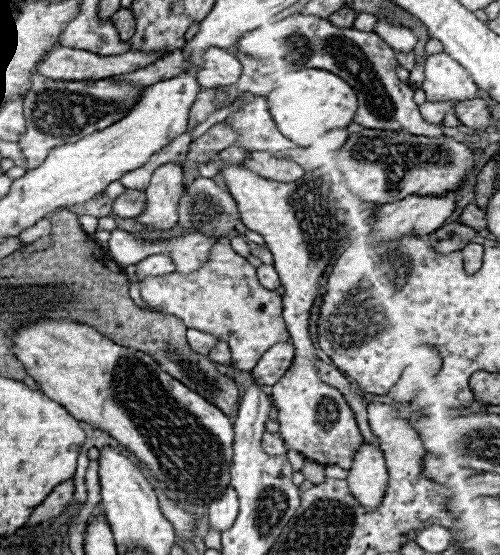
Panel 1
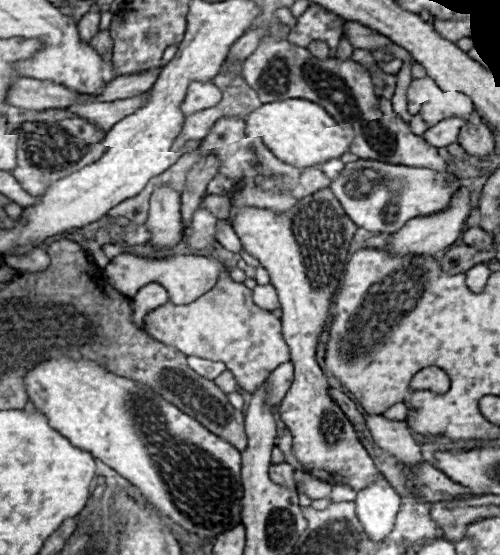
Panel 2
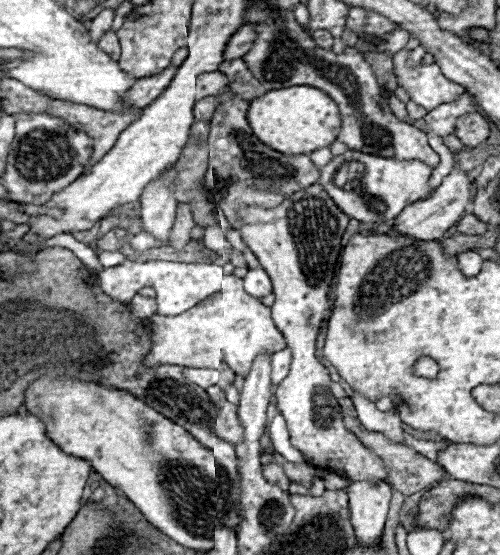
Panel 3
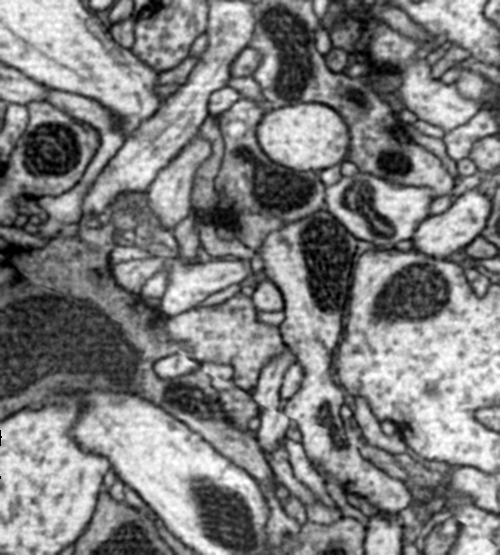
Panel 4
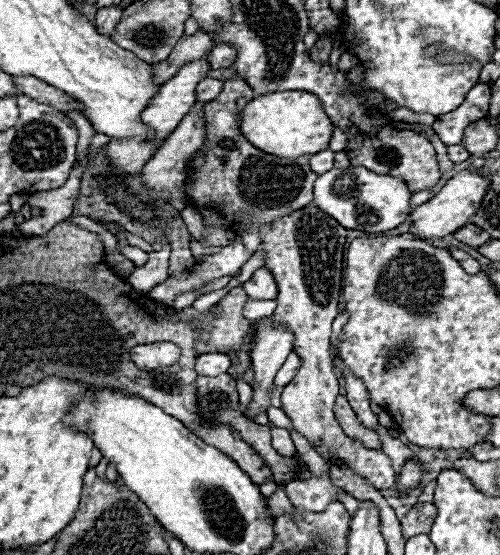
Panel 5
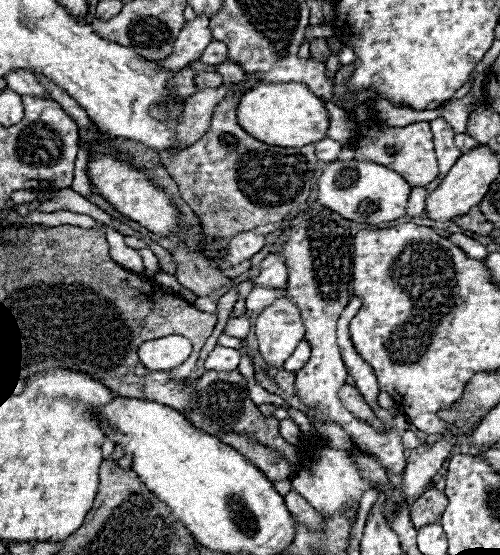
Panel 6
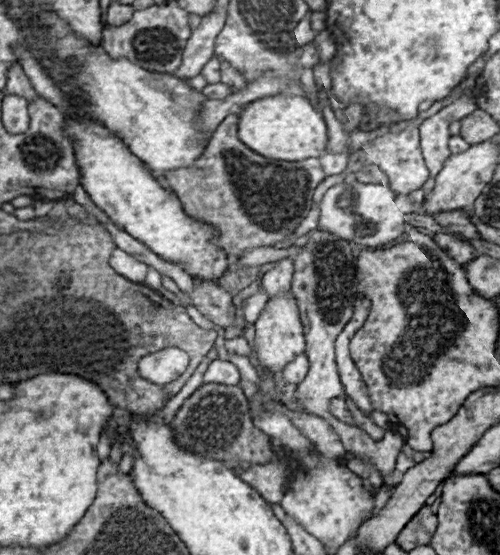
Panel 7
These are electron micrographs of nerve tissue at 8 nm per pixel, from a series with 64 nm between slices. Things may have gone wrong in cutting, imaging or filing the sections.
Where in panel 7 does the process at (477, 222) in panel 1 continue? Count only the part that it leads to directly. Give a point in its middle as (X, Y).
(459, 222)

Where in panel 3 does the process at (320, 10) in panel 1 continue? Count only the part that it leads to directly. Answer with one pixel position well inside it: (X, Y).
(328, 12)

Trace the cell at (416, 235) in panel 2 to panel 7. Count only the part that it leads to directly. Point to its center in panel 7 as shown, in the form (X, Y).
(465, 175)

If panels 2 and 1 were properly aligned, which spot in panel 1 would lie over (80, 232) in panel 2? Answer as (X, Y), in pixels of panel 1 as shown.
(82, 200)

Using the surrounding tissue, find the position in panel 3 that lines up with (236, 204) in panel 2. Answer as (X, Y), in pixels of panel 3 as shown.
(229, 194)

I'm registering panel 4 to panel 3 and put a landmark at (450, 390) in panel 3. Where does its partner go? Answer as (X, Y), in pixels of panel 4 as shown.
(456, 414)

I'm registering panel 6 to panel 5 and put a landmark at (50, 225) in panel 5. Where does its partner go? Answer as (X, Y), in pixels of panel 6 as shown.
(55, 224)

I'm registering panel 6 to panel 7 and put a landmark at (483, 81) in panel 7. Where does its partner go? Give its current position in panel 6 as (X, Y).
(490, 78)

